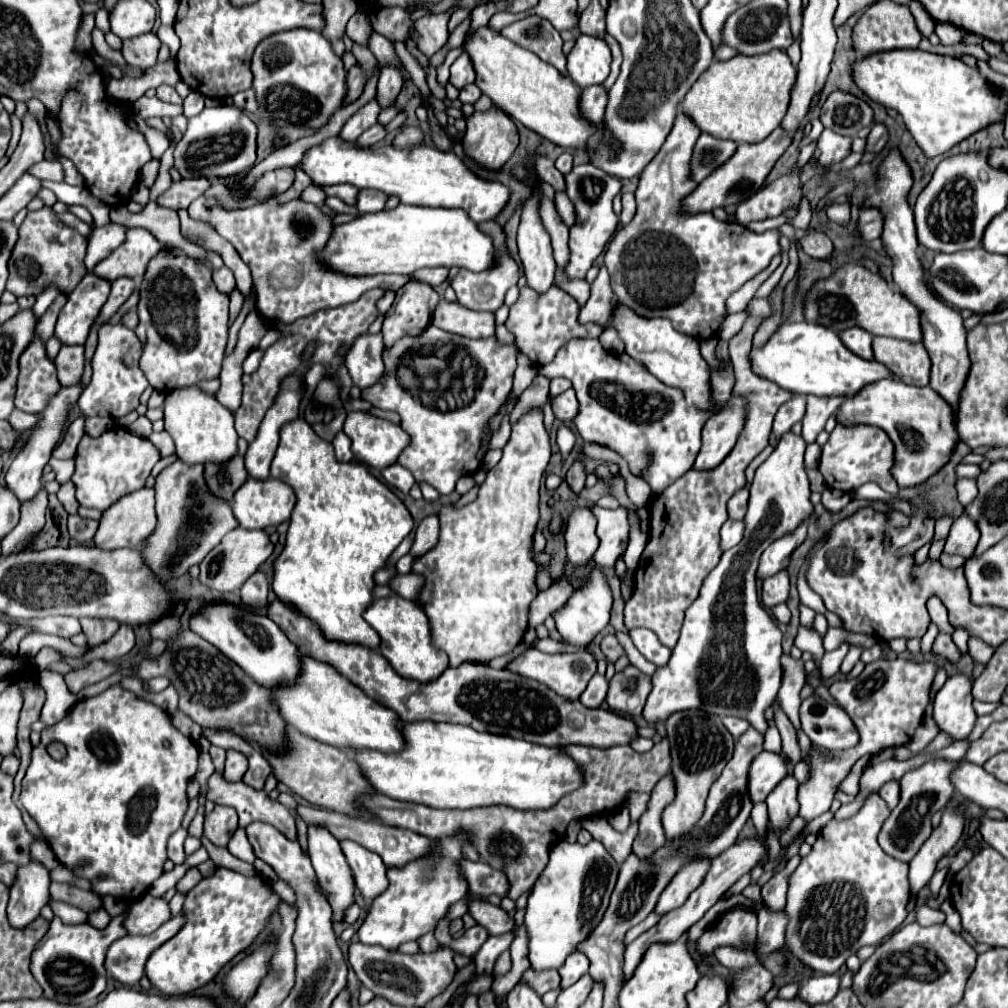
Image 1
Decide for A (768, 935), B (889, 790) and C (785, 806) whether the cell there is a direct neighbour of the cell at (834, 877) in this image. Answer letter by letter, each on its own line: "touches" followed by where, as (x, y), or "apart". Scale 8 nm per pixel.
A: touches (785, 928)
B: touches (884, 801)
C: apart

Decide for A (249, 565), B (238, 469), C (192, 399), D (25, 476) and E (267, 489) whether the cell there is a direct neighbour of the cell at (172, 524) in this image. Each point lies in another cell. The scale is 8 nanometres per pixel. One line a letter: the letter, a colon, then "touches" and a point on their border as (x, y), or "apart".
A: touches (218, 543)
B: touches (208, 491)
C: touches (190, 464)
D: apart
E: touches (233, 513)

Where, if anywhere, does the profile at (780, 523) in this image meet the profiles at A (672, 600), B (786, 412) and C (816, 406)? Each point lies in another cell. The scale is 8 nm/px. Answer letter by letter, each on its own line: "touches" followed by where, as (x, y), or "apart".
A: touches (694, 599)
B: touches (781, 435)
C: touches (803, 439)

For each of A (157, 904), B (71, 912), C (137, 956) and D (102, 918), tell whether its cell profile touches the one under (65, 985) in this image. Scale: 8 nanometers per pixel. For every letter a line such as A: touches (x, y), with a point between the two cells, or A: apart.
A: touches (125, 919)
B: touches (69, 922)
C: touches (105, 952)
D: touches (97, 927)

